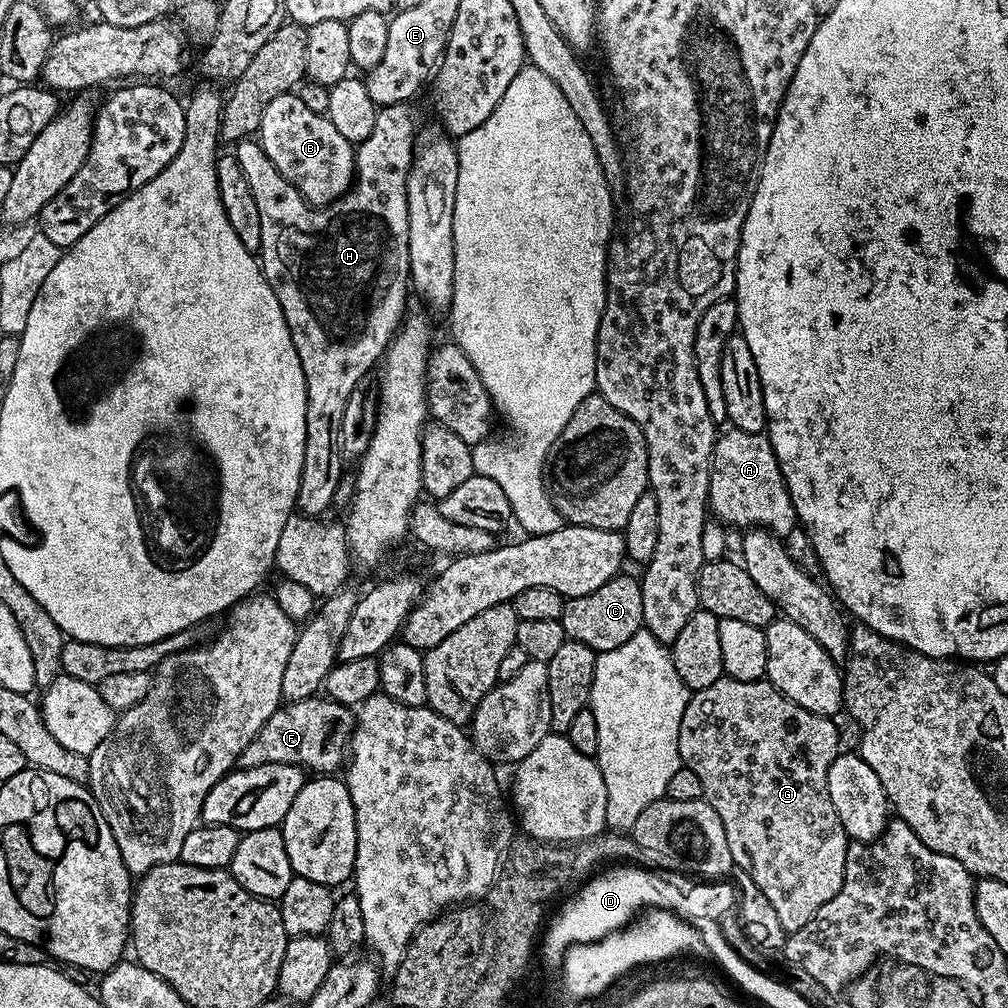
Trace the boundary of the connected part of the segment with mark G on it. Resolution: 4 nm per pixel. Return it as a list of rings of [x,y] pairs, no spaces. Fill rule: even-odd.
[[[721,678],[706,689],[693,691],[688,697],[688,705],[682,714],[682,722],[678,730],[678,750],[683,767],[689,768],[702,782],[704,791],[703,799],[722,818],[722,826],[726,830],[726,842],[730,846],[733,865],[739,871],[746,872],[751,880],[756,883],[758,890],[768,900],[772,913],[778,918],[778,922],[784,927],[785,933],[797,932],[838,890],[842,890],[842,882],[846,874],[846,854],[850,838],[834,810],[834,802],[830,802],[830,790],[828,789],[828,771],[836,756],[841,755],[840,732],[836,729],[837,721],[830,716],[819,716],[786,698],[766,678],[759,680],[734,680]]]

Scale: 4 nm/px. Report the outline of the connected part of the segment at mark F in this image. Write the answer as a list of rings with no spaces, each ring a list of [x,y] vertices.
[[[317,694],[301,702],[293,704],[285,703],[276,709],[276,712],[258,730],[258,734],[242,750],[242,754],[236,759],[236,768],[253,768],[263,764],[299,764],[305,770],[311,770],[316,774],[332,774],[336,767],[343,765],[346,760],[336,748],[326,748],[330,736],[334,732],[334,744],[340,748],[347,745],[355,728],[355,713],[351,707],[338,703],[335,700]]]

